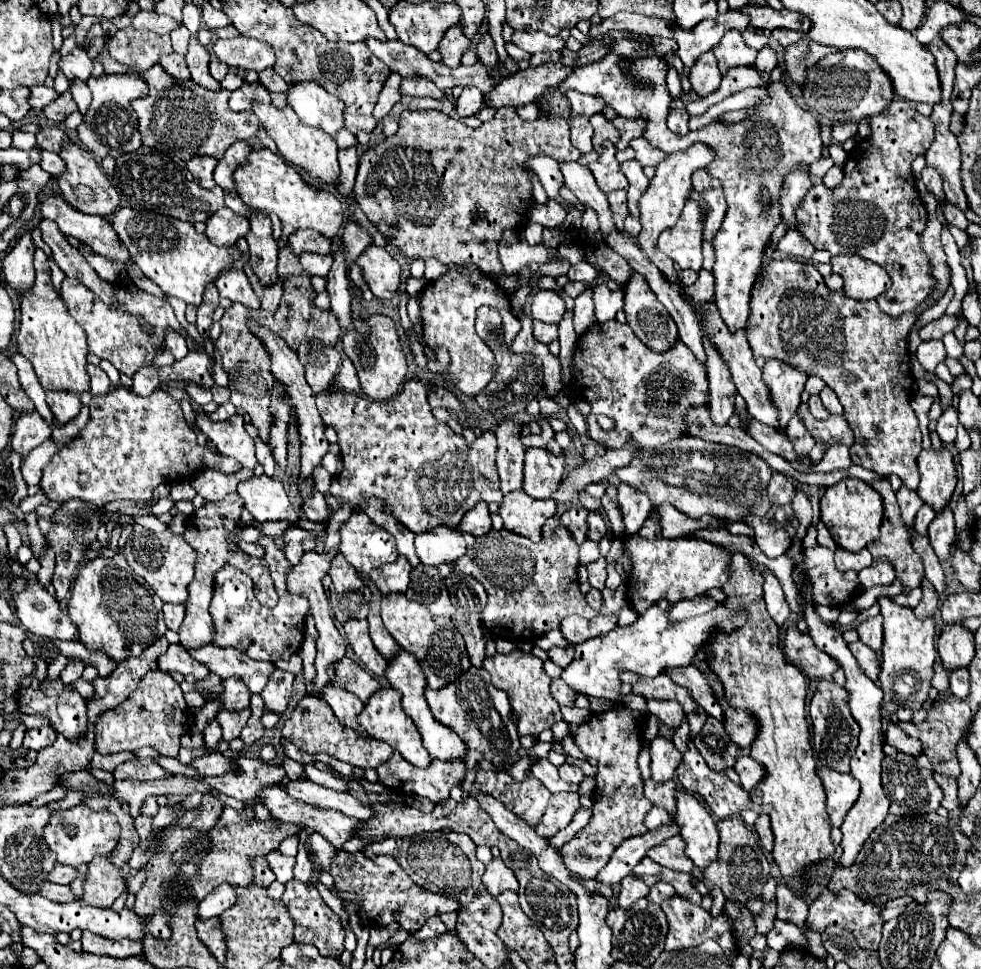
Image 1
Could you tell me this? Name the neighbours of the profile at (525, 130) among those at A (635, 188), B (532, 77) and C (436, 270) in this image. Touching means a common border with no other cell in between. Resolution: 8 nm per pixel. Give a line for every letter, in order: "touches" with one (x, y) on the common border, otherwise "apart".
A: apart
B: touches (545, 91)
C: touches (437, 260)

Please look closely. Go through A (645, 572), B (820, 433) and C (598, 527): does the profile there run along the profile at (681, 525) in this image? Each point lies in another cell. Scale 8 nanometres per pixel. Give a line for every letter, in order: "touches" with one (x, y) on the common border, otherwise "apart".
A: touches (662, 534)
B: apart
C: apart

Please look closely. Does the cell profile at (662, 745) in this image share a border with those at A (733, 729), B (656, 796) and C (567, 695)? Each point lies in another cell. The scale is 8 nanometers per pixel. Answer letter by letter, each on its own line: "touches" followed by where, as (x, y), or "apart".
A: apart
B: touches (660, 781)
C: apart

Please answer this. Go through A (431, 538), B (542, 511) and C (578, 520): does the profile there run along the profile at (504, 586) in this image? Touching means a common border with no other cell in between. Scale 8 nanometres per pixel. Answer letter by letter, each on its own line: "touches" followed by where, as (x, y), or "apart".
A: touches (459, 557)
B: touches (526, 536)
C: touches (568, 531)

